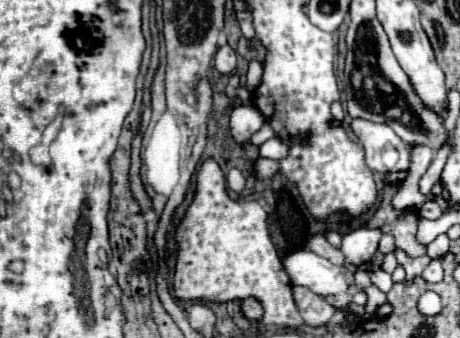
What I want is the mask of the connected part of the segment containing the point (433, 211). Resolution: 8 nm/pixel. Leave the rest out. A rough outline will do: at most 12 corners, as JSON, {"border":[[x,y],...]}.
{"border":[[427,201],[419,209],[419,217],[437,219],[441,207],[435,201]]}

